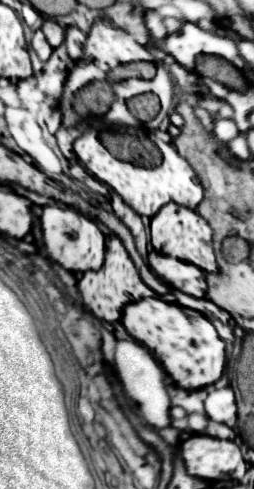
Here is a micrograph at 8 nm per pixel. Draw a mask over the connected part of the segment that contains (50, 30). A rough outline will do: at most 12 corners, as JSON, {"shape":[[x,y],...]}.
{"shape":[[46,18],[42,32],[52,48],[64,42],[64,28]]}

